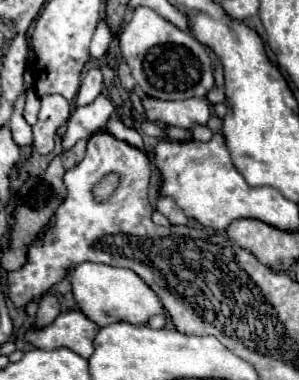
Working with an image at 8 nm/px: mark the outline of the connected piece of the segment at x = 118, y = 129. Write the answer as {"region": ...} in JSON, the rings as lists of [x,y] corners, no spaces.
{"region":[[[110,120],[110,134],[114,134],[118,140],[124,140],[124,142],[128,142],[130,146],[134,146],[134,148],[138,148],[138,150],[146,150],[144,148],[144,142],[142,142],[142,136],[136,132],[136,130],[132,130],[132,128],[126,128],[120,120]]]}

